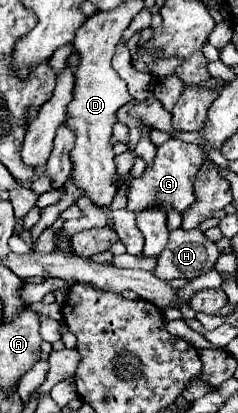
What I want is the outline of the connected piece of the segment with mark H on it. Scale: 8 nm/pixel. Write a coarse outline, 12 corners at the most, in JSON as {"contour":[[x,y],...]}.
{"contour":[[200,229],[170,231],[158,279],[194,279],[220,251]]}

